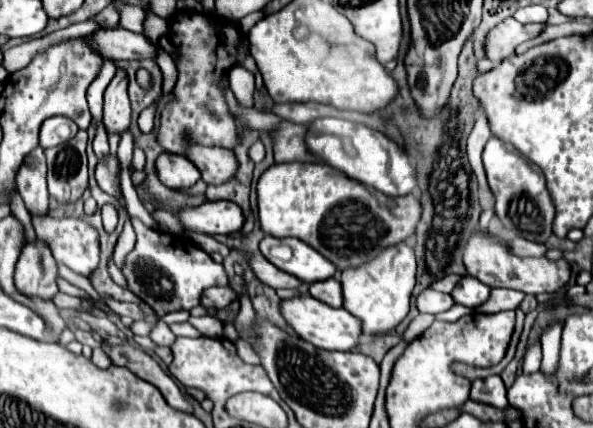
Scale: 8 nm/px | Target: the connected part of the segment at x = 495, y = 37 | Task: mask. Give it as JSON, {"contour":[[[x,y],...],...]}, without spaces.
{"contour":[[[507,18],[503,24],[497,24],[497,26],[489,32],[489,36],[487,36],[487,58],[493,60],[495,64],[499,64],[501,60],[513,56],[513,54],[515,54],[515,48],[517,48],[519,44],[523,44],[523,42],[539,36],[539,34],[545,30],[545,26],[547,26],[547,24],[519,24],[515,18]]]}

